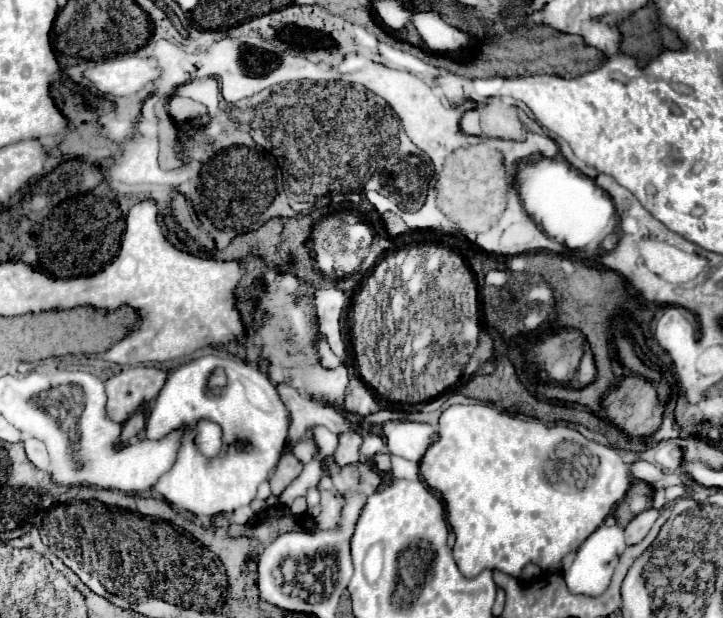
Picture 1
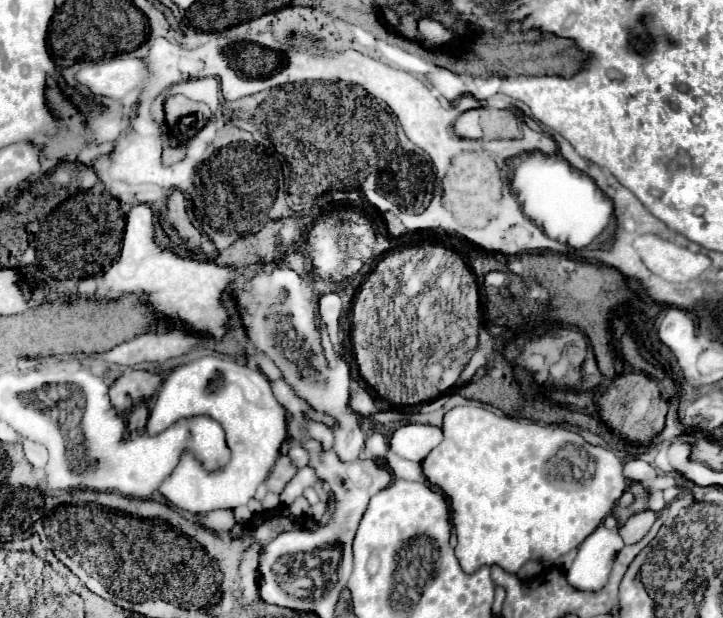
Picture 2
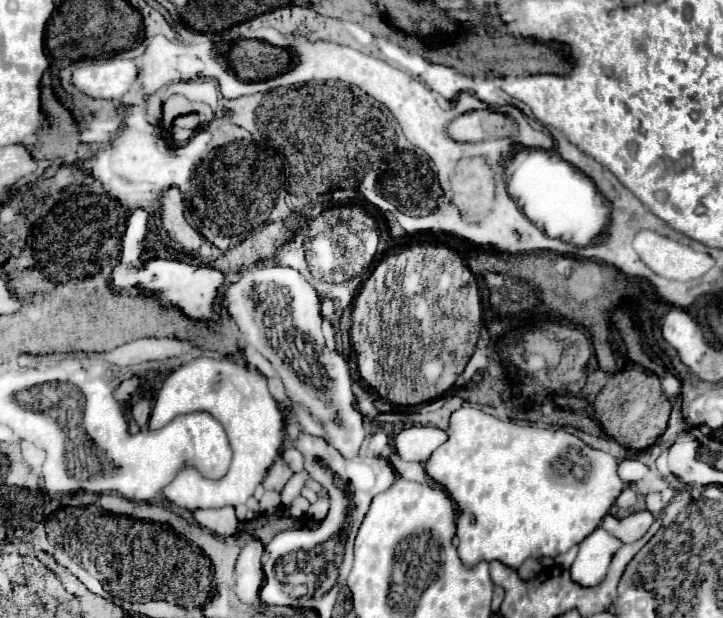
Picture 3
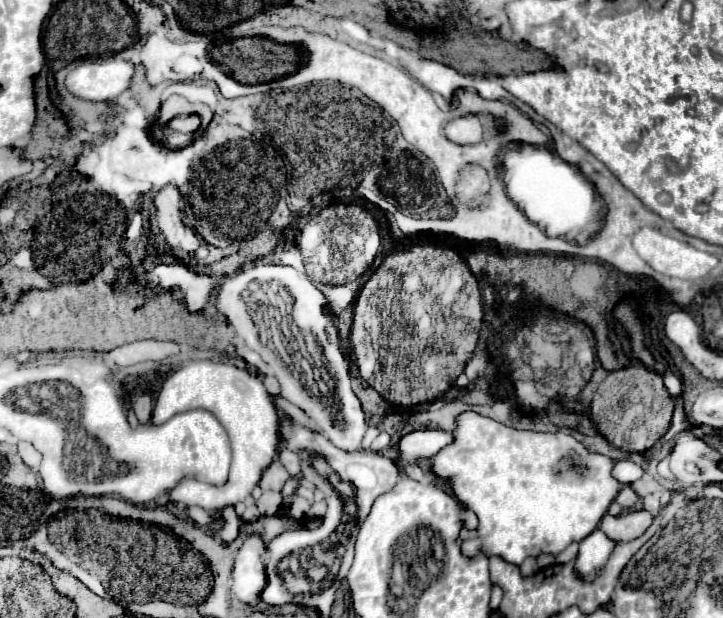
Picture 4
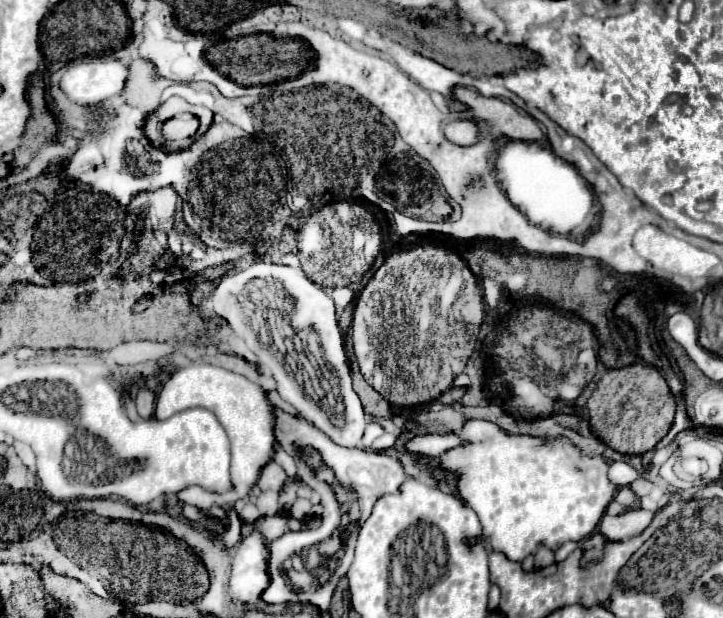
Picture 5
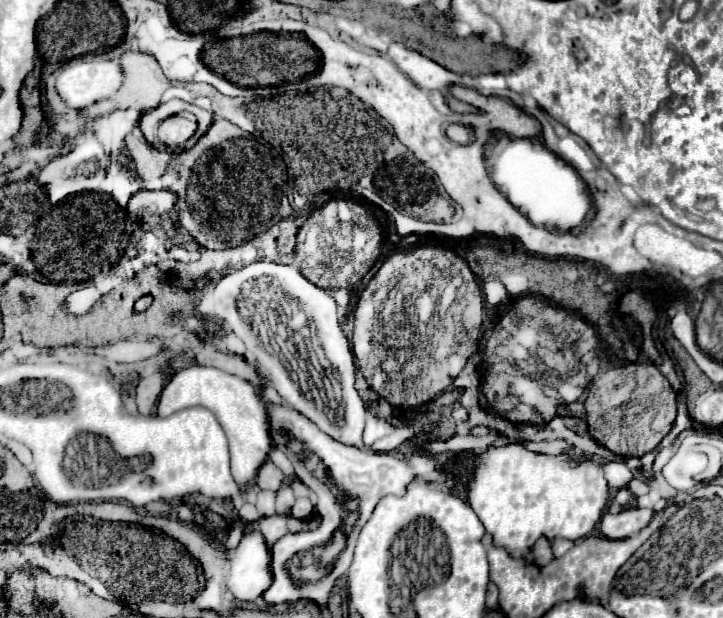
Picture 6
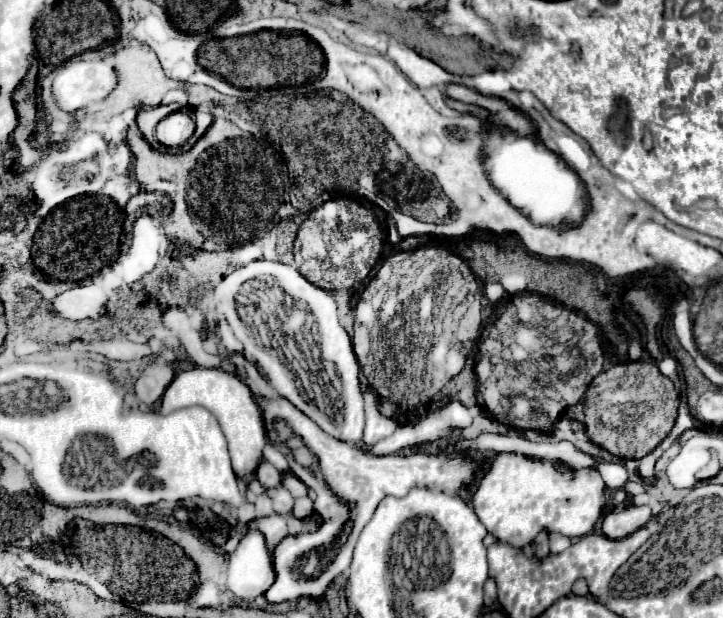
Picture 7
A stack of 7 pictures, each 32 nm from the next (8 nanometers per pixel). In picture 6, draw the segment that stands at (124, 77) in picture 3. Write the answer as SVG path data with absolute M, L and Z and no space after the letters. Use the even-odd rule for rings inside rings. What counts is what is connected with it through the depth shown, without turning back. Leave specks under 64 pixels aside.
M88 54L88 56L72 58L58 70L56 92L58 92L60 100L66 104L66 108L82 110L94 102L110 98L120 88L120 82L122 82L122 72L118 70L118 66L114 66L114 62L110 58Z

